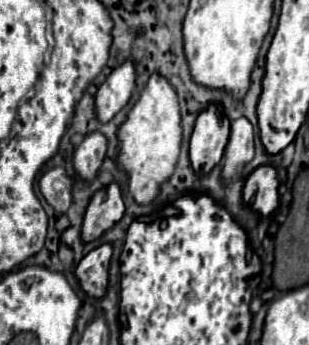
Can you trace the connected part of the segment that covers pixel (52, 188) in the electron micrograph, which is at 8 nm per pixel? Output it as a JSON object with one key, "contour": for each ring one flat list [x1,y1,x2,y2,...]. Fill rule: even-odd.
{"contour":[[57,166,51,168,49,172,45,172,39,180,39,188,41,194,45,196,45,200,53,206,53,208,63,208,63,212,69,210,71,202,73,202,73,180,67,176,67,170]]}

